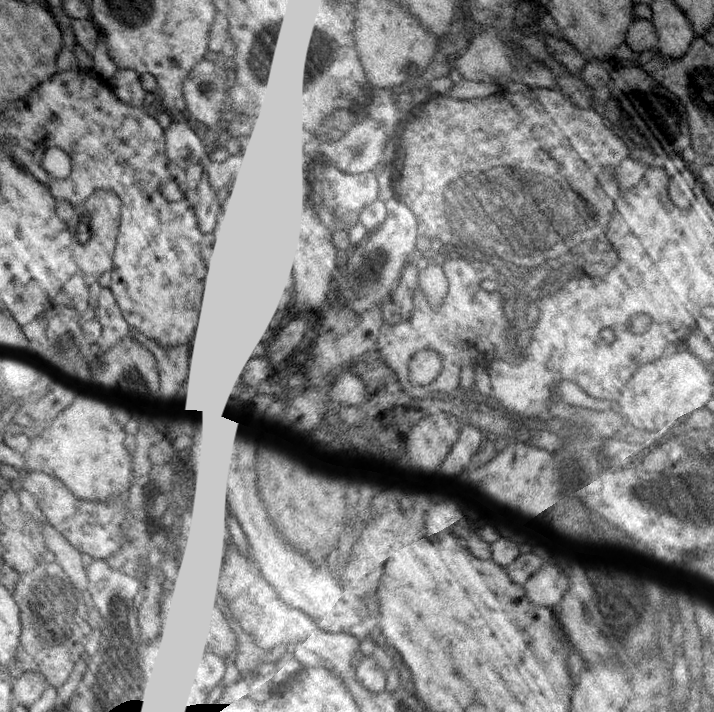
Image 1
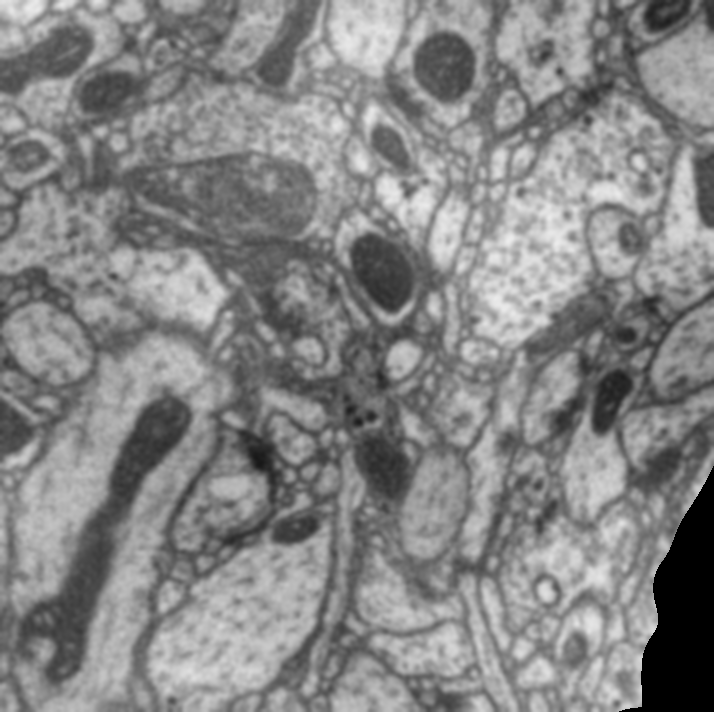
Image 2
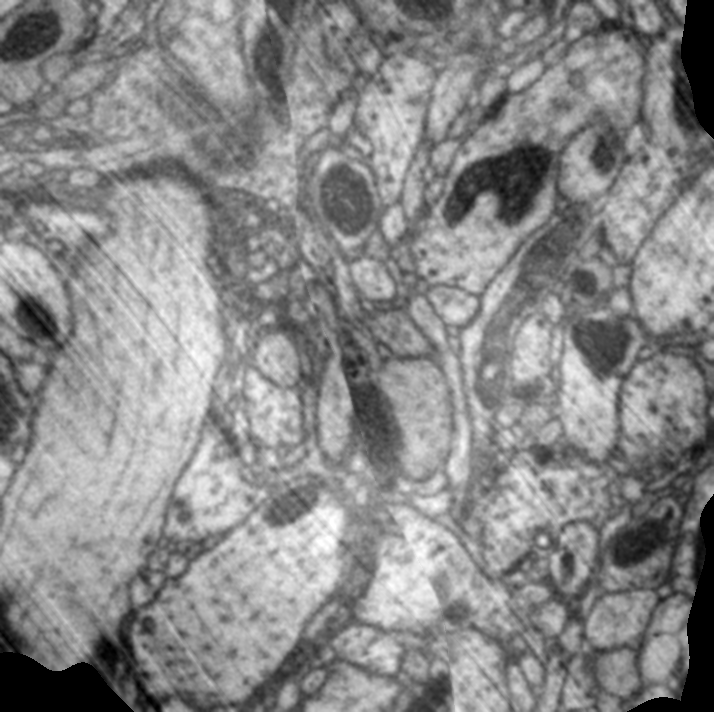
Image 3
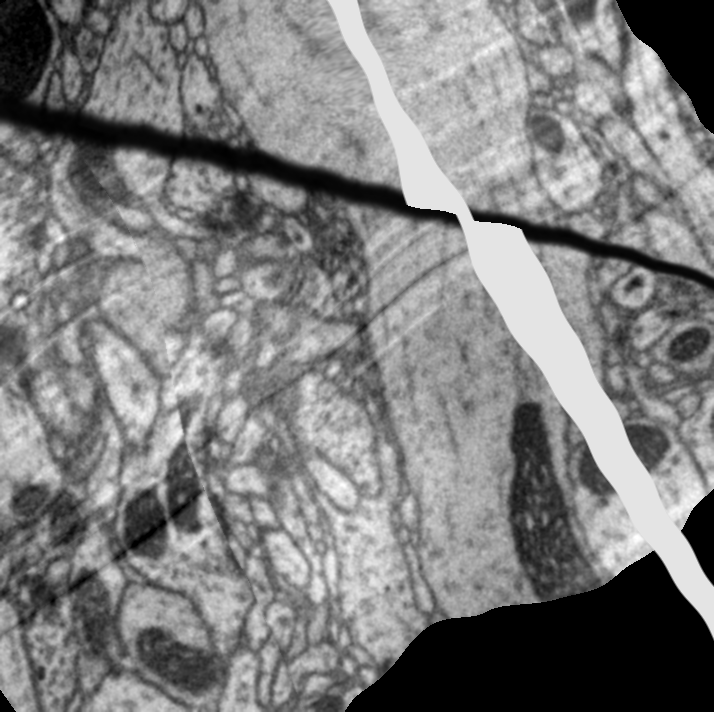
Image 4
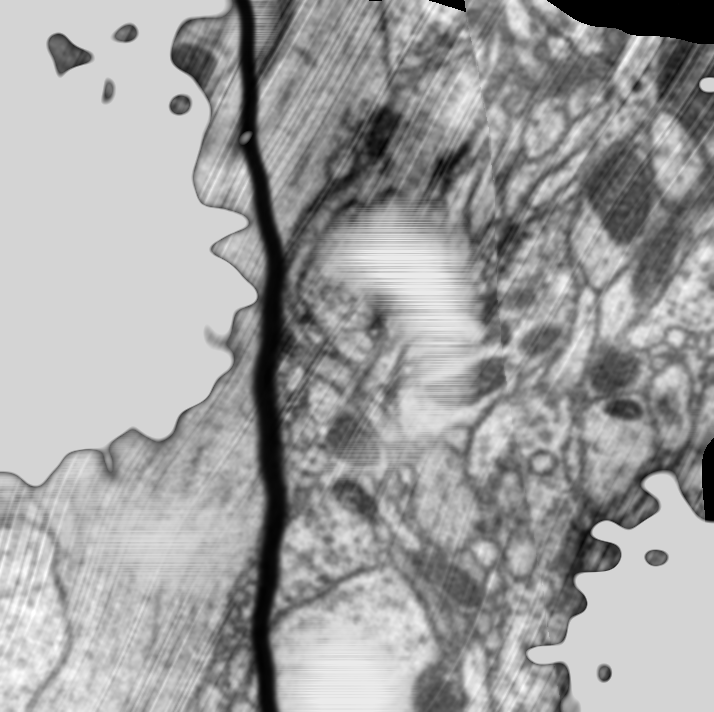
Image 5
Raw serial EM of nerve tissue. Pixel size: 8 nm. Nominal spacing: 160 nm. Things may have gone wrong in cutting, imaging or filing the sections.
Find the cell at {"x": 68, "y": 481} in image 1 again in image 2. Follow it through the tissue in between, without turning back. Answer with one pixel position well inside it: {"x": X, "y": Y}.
{"x": 593, "y": 469}

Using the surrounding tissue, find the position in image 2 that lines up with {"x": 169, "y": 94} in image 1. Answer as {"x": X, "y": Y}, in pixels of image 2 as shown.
{"x": 537, "y": 118}

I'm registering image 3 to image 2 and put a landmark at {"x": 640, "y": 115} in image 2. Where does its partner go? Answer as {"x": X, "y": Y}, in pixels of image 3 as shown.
{"x": 645, "y": 45}

